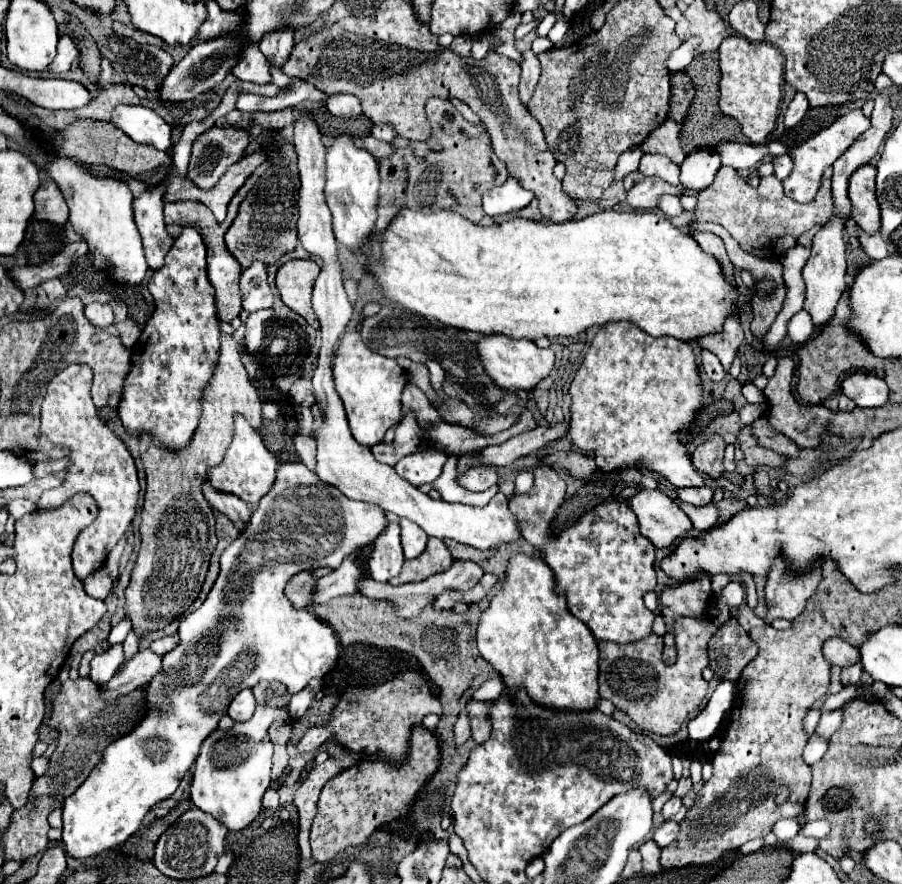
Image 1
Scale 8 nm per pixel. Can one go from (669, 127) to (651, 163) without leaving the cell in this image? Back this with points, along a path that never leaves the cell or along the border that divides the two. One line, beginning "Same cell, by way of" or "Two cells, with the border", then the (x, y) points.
Two cells, with the border (643, 154), (664, 154), (665, 156), (668, 156), (675, 164), (680, 165)

